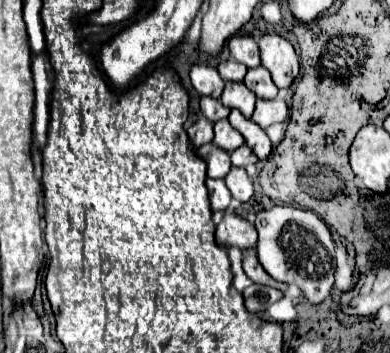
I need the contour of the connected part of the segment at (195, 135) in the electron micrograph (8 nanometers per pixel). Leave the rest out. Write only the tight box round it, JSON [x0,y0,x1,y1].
[187,118,213,148]

